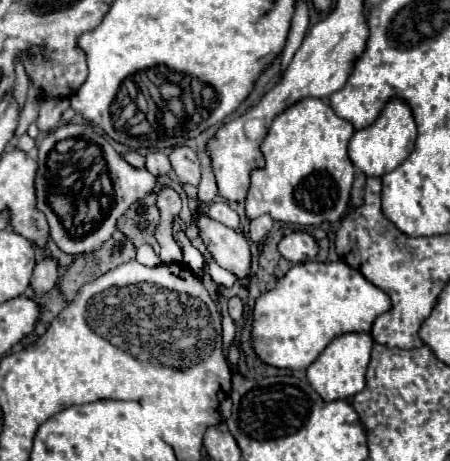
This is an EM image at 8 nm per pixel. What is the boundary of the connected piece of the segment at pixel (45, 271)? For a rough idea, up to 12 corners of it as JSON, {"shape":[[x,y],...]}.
{"shape":[[48,256],[36,264],[30,284],[48,292],[58,280],[58,260]]}

